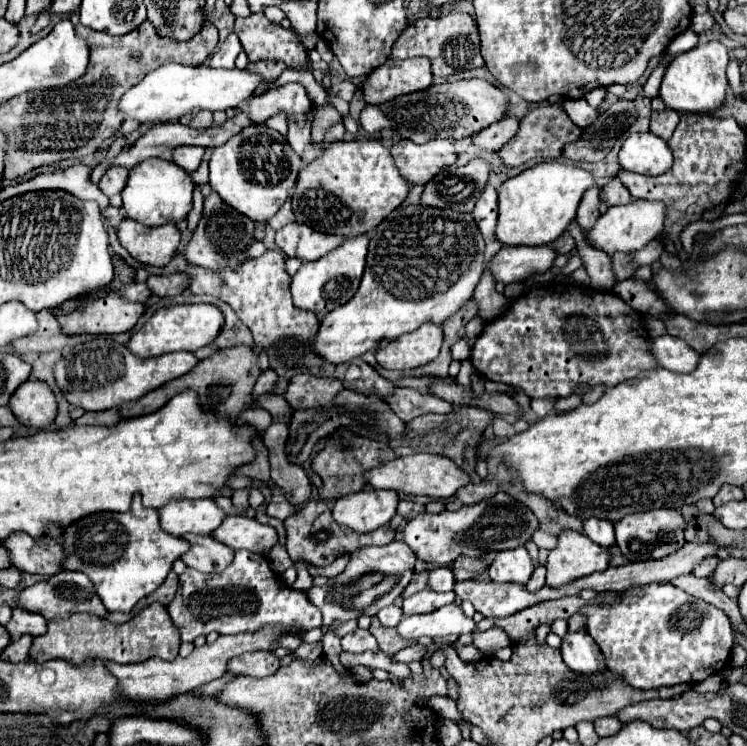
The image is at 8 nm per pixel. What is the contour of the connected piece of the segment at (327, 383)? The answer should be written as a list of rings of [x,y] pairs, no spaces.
[[[295,375],[289,383],[285,399],[297,407],[325,407],[333,401],[333,397],[343,389],[343,383],[329,377],[313,377],[313,375]]]

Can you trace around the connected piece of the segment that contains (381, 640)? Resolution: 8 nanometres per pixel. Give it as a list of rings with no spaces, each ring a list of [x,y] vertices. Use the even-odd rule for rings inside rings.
[[[371,617],[371,633],[375,635],[379,647],[381,647],[385,653],[389,653],[389,655],[395,655],[395,653],[399,651],[399,647],[417,644],[416,640],[407,640],[397,637],[395,628],[381,627],[375,617]]]

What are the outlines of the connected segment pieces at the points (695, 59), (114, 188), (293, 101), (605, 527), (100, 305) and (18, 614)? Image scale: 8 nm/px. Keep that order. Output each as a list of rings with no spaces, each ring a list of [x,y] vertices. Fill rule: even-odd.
[[[719,41],[697,45],[691,51],[673,57],[673,61],[667,65],[659,87],[659,97],[673,111],[681,111],[681,113],[713,111],[725,101],[727,63],[729,63],[729,51]]]
[[[111,167],[105,171],[105,175],[101,177],[99,181],[99,189],[111,197],[111,195],[117,195],[123,191],[125,183],[127,183],[127,177],[129,177],[129,169],[125,167]]]
[[[283,85],[279,89],[271,89],[259,97],[251,97],[247,103],[249,119],[257,125],[263,125],[269,117],[277,113],[295,115],[307,113],[311,109],[311,101],[303,85]]]
[[[589,517],[587,521],[583,521],[583,531],[597,545],[603,545],[607,549],[615,545],[615,533],[613,533],[613,523],[611,521]]]
[[[109,293],[67,315],[63,321],[63,333],[125,333],[133,329],[143,313],[143,303],[127,301],[119,293]]]
[[[15,607],[13,617],[5,627],[7,627],[11,639],[17,641],[17,639],[21,639],[21,635],[27,635],[27,633],[33,637],[43,635],[47,631],[47,621],[37,613],[27,613],[25,609]]]

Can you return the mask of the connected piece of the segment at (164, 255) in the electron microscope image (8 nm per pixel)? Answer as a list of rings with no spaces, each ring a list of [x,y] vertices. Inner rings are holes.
[[[123,219],[115,233],[119,243],[137,261],[153,267],[165,267],[179,247],[179,229],[171,223],[161,227],[145,227],[133,219]]]

